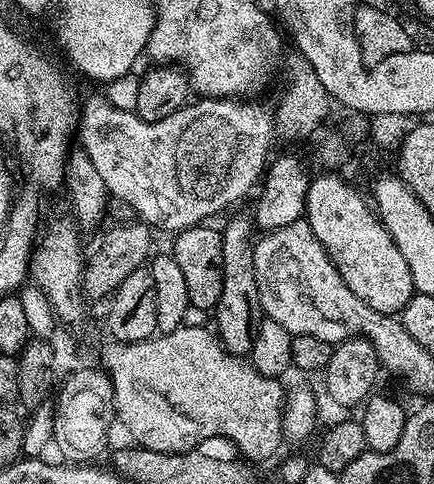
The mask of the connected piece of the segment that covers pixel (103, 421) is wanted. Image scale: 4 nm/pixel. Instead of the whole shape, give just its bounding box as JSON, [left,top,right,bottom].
[53,368,115,464]

